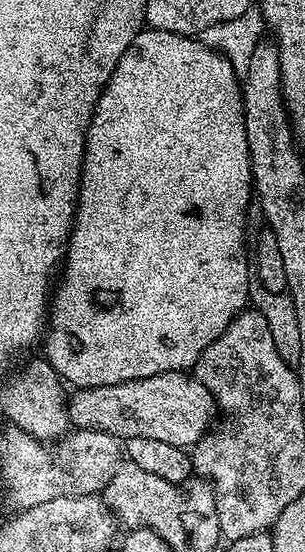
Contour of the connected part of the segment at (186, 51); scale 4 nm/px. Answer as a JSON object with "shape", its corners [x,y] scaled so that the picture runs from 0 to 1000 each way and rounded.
{"shape":[[[479,49],[403,107],[390,107],[331,168],[292,225],[292,246],[279,250],[252,389],[239,395],[239,418],[226,424],[226,442],[207,458],[207,493],[193,502],[200,518],[190,524],[184,518],[170,533],[154,594],[141,603],[141,647],[207,692],[239,696],[243,707],[311,705],[341,697],[466,690],[525,676],[630,670],[672,630],[705,621],[705,614],[731,607],[780,567],[820,551],[823,458],[803,453],[803,384],[816,379],[816,362],[833,362],[836,344],[810,266],[793,159],[784,136],[744,105],[669,82],[643,65],[603,67],[561,56]]]}

